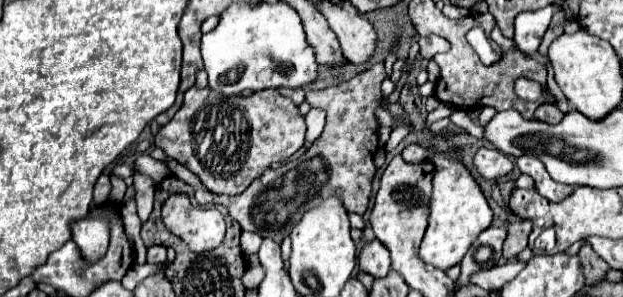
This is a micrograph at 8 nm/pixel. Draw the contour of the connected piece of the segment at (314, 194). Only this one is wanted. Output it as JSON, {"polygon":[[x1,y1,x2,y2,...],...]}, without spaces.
{"polygon":[[379,62,339,86,331,86,325,90,307,90,305,100,311,106,325,110,327,114,327,124,321,138,313,142,305,156,287,162,277,170,267,168,255,182,251,182,251,186,243,194,213,194,199,182,199,178,191,170,181,166,179,162,167,160,167,166,177,178,193,186,195,198,201,206,221,204,229,210,233,220,237,220,243,230,257,232,263,238,273,238,279,244,285,236,291,234,293,226,299,222,307,206,317,206,329,196,339,196,349,212,363,216,369,208,371,182,377,170,373,164,373,154,379,146,379,124,375,118,375,110,383,100,381,82,385,78,385,66]]}

